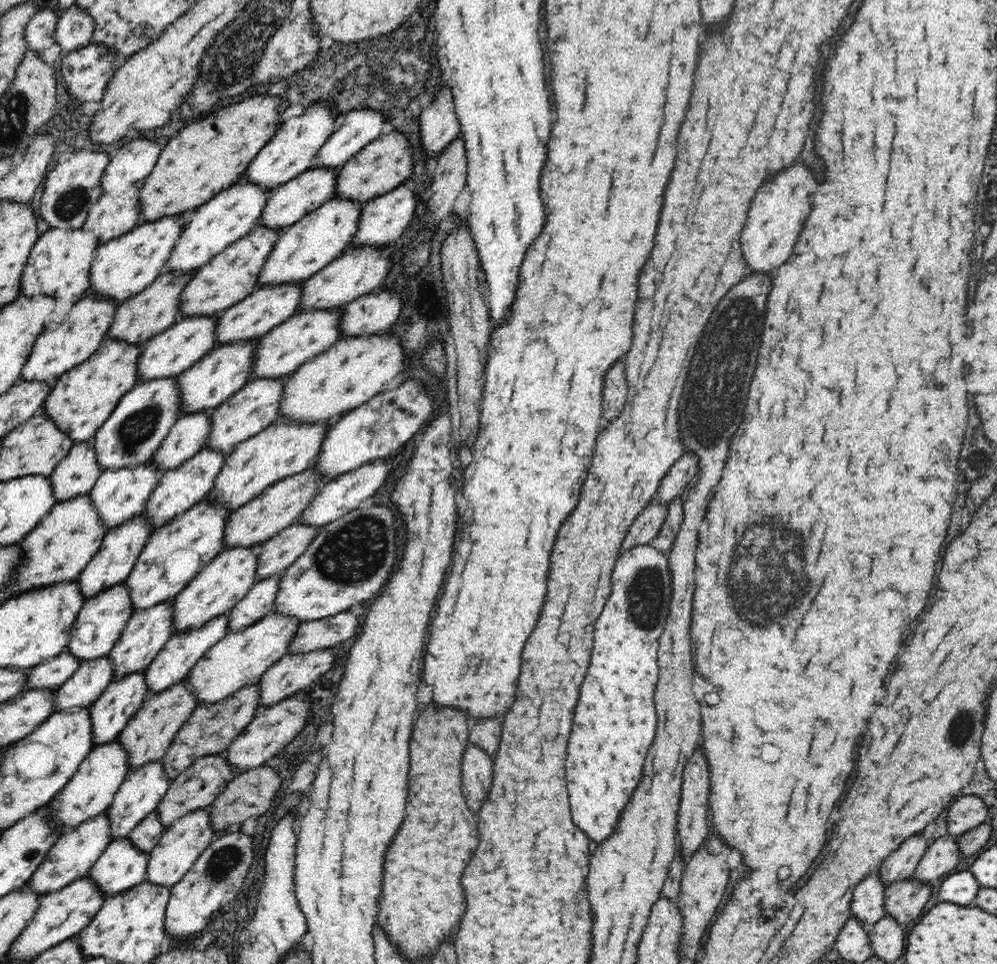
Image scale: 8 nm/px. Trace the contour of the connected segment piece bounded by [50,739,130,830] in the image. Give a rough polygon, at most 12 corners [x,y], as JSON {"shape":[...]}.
{"shape":[[118,739],[96,745],[50,801],[68,830],[106,811],[130,771]]}

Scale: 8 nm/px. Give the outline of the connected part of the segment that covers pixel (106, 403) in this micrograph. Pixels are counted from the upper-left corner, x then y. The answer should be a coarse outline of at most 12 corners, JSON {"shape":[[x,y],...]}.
{"shape":[[107,337],[43,413],[92,441],[140,382],[143,343]]}

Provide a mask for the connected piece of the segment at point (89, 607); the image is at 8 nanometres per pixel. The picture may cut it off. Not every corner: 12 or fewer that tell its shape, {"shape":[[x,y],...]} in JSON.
{"shape":[[126,581],[86,598],[68,651],[108,655],[134,611]]}

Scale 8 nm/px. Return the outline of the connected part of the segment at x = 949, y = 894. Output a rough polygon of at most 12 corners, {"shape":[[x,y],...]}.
{"shape":[[968,870],[941,883],[942,902],[972,906],[981,886]]}

